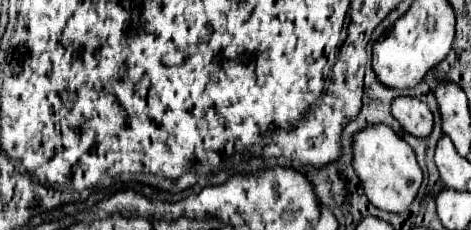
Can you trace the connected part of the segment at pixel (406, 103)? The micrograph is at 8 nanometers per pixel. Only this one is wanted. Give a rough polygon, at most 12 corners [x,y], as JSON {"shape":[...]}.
{"shape":[[418,98],[392,104],[400,126],[418,138],[434,128],[432,110]]}

